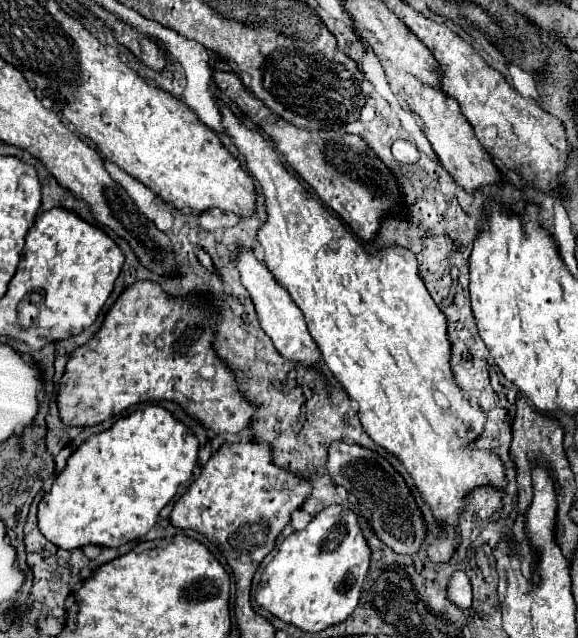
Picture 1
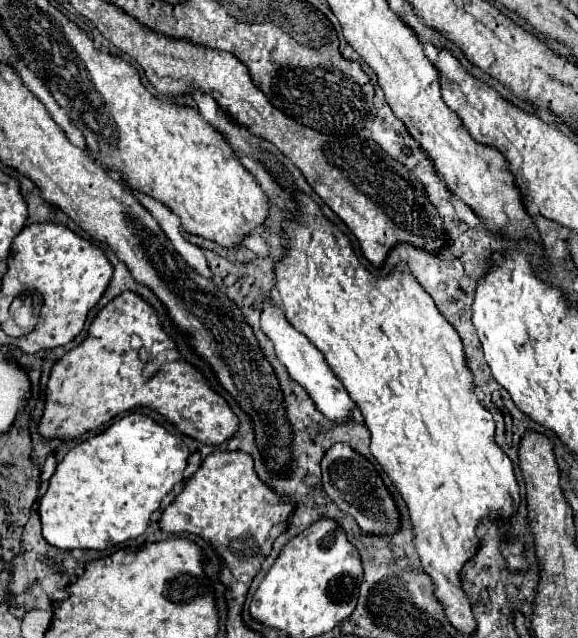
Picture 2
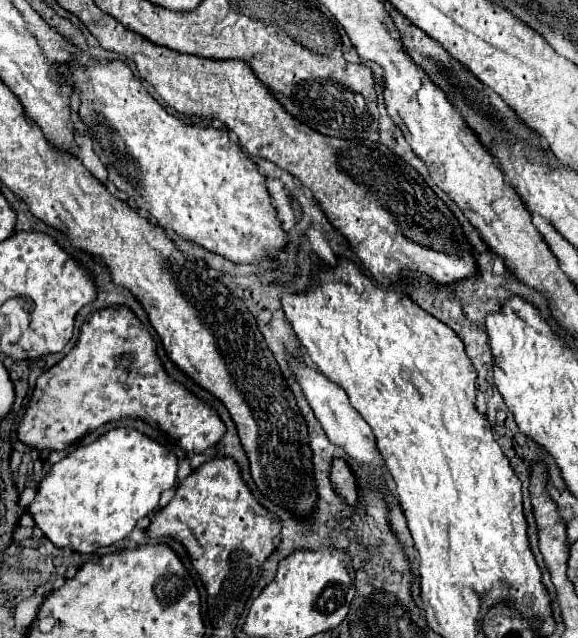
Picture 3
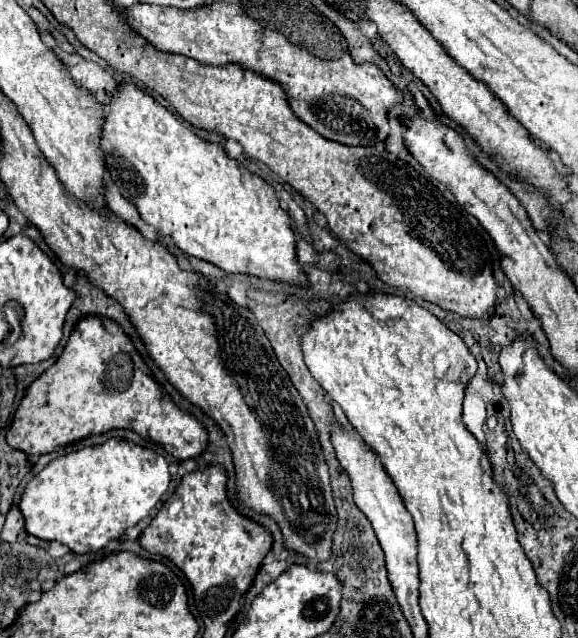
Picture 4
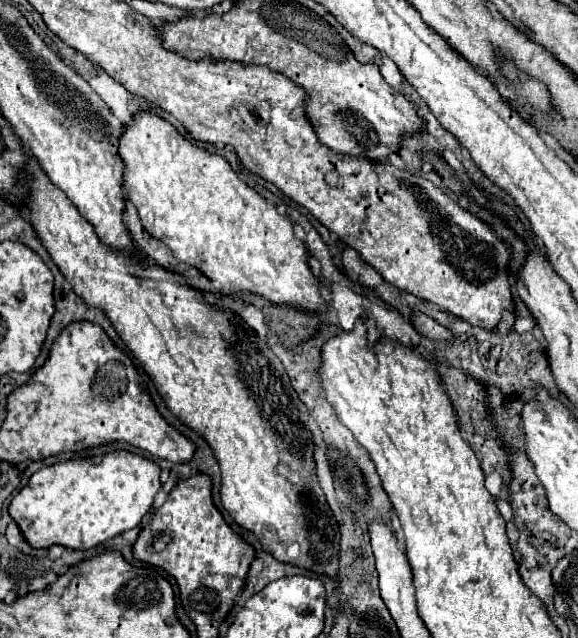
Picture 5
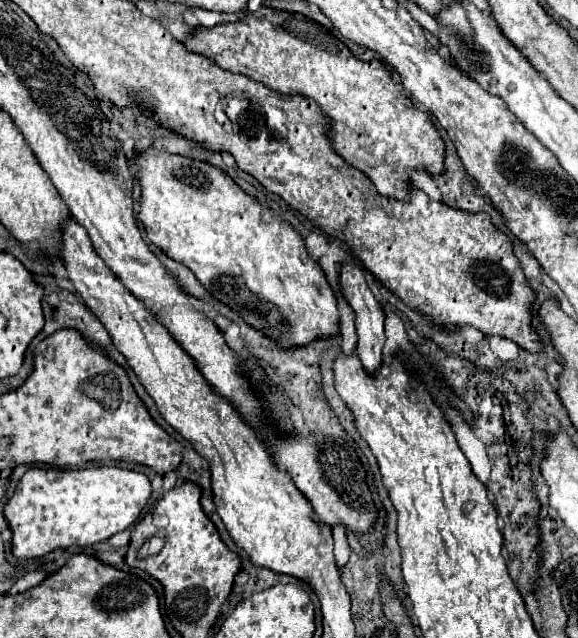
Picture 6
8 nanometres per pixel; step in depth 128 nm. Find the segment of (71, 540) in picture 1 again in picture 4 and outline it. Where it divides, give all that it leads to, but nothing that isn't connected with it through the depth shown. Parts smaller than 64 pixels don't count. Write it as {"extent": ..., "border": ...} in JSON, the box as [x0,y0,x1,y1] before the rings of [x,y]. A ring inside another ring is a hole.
{"extent":[20,438,172,554],"border":[[[108,438],[104,444],[82,448],[52,460],[26,484],[20,500],[20,510],[24,514],[28,534],[42,540],[56,540],[60,544],[66,544],[76,554],[88,554],[102,550],[110,540],[120,538],[126,528],[150,516],[150,512],[168,492],[170,480],[172,476],[168,472],[168,460],[164,456],[130,440]]]}

